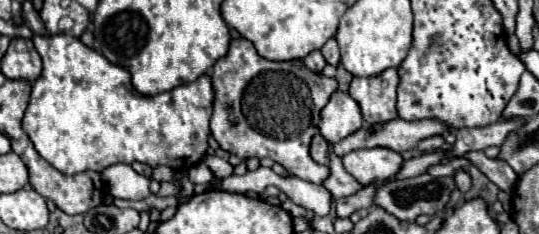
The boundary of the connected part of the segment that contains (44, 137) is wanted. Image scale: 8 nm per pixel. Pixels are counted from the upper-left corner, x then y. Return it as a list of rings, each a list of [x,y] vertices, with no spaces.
[[[69,34],[53,36],[35,35],[32,42],[43,60],[43,72],[35,80],[31,90],[31,100],[25,110],[23,130],[29,134],[37,152],[59,172],[79,174],[85,170],[101,172],[113,164],[149,164],[169,166],[173,170],[185,172],[203,160],[209,140],[209,118],[213,112],[213,86],[207,74],[199,76],[195,82],[177,86],[169,92],[157,96],[141,96],[131,86],[129,70],[111,64],[103,54],[85,46],[79,38]]]

